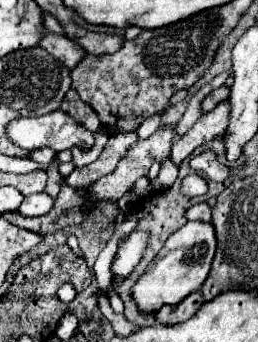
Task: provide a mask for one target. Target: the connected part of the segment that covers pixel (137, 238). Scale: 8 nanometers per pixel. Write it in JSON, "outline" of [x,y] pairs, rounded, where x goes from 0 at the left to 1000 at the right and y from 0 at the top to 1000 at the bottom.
{"outline":[[[519,673],[450,731],[450,749],[426,772],[426,795],[434,795],[434,842],[488,819],[519,784],[535,778],[535,766],[550,760],[558,749],[558,731],[574,719],[574,702],[581,702],[581,684],[558,678],[558,673]]]}

